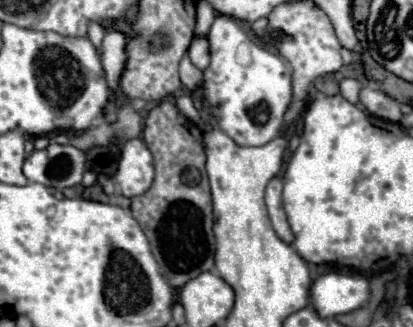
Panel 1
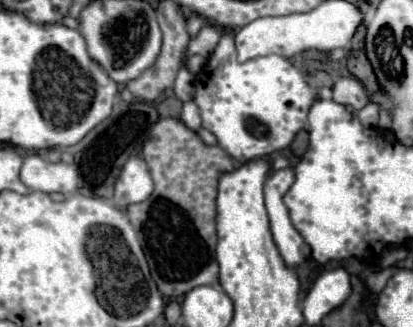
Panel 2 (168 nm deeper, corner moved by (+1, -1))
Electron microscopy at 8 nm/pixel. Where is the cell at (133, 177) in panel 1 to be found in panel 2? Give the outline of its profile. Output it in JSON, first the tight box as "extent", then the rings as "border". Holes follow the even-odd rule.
{"extent":[113,155,153,209],"border":[[[133,155],[121,169],[117,181],[115,181],[115,193],[113,203],[119,209],[125,209],[133,203],[141,203],[149,199],[153,193],[153,181],[149,175],[147,163]]]}

